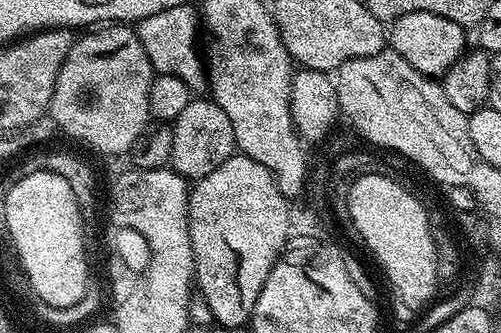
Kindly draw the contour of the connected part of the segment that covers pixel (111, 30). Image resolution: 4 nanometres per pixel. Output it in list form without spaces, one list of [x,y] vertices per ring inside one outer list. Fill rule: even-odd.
[[[112,22],[107,26],[96,26],[85,31],[84,36],[75,41],[54,82],[54,94],[50,105],[52,121],[61,133],[65,132],[72,140],[93,148],[96,152],[105,152],[116,156],[119,152],[131,153],[138,134],[150,123],[148,99],[150,82],[154,75],[154,65],[148,57],[148,50],[142,46],[139,35],[127,23]]]

